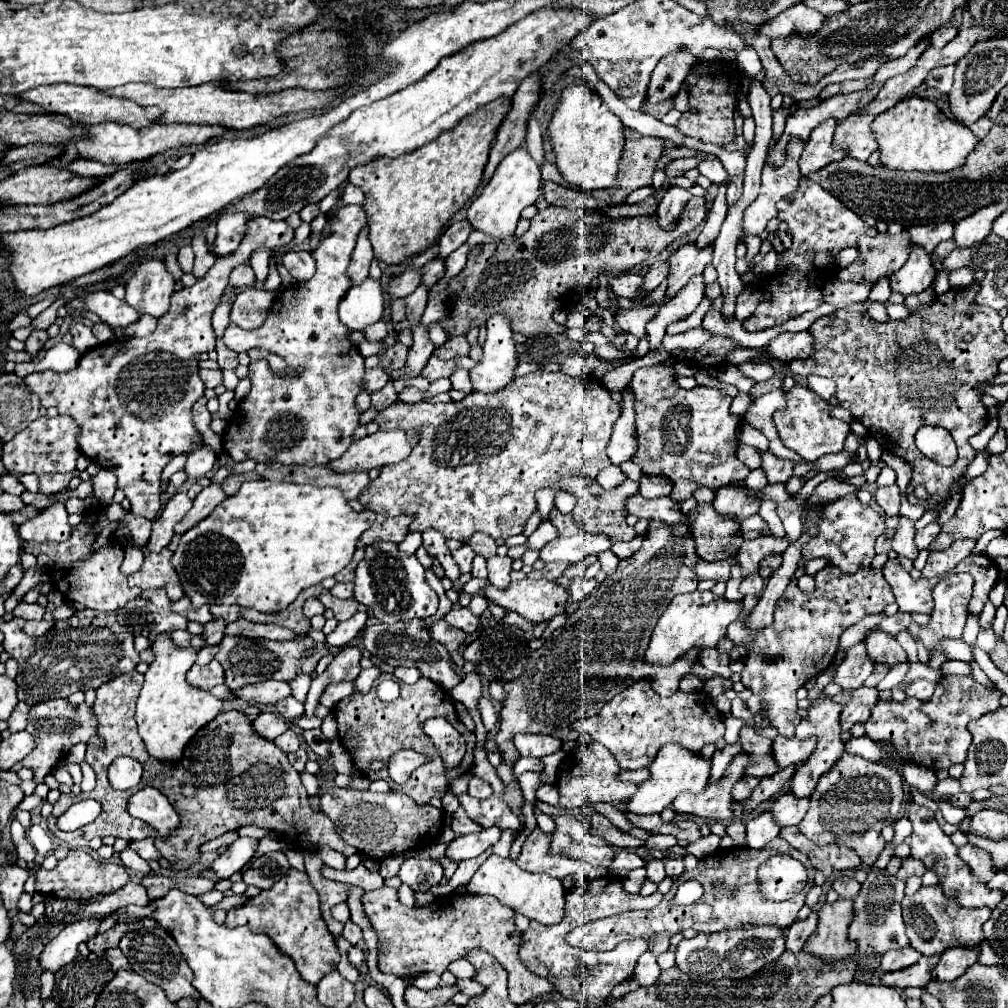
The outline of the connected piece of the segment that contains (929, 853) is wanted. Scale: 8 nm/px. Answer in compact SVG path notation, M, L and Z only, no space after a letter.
M910 800L910 814L908 820L914 826L914 832L910 836L910 848L912 848L912 856L922 860L926 864L926 868L932 868L938 872L940 884L942 888L948 892L948 896L954 896L962 906L966 908L974 908L974 906L988 906L988 908L996 908L1000 904L1000 900L1004 898L1002 890L990 890L984 882L976 880L972 870L968 868L968 864L964 864L958 856L958 848L952 844L950 836L946 836L936 818L934 812L930 808L922 808L920 804L916 804L914 800Z

